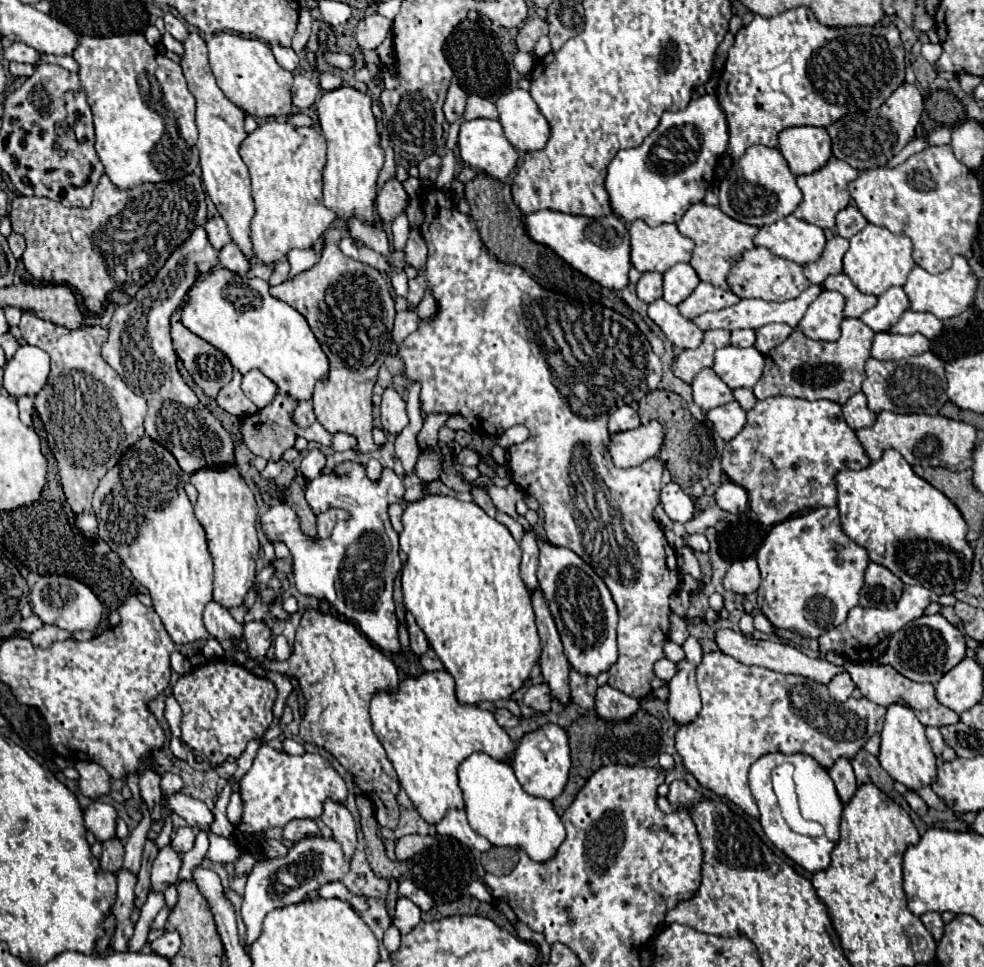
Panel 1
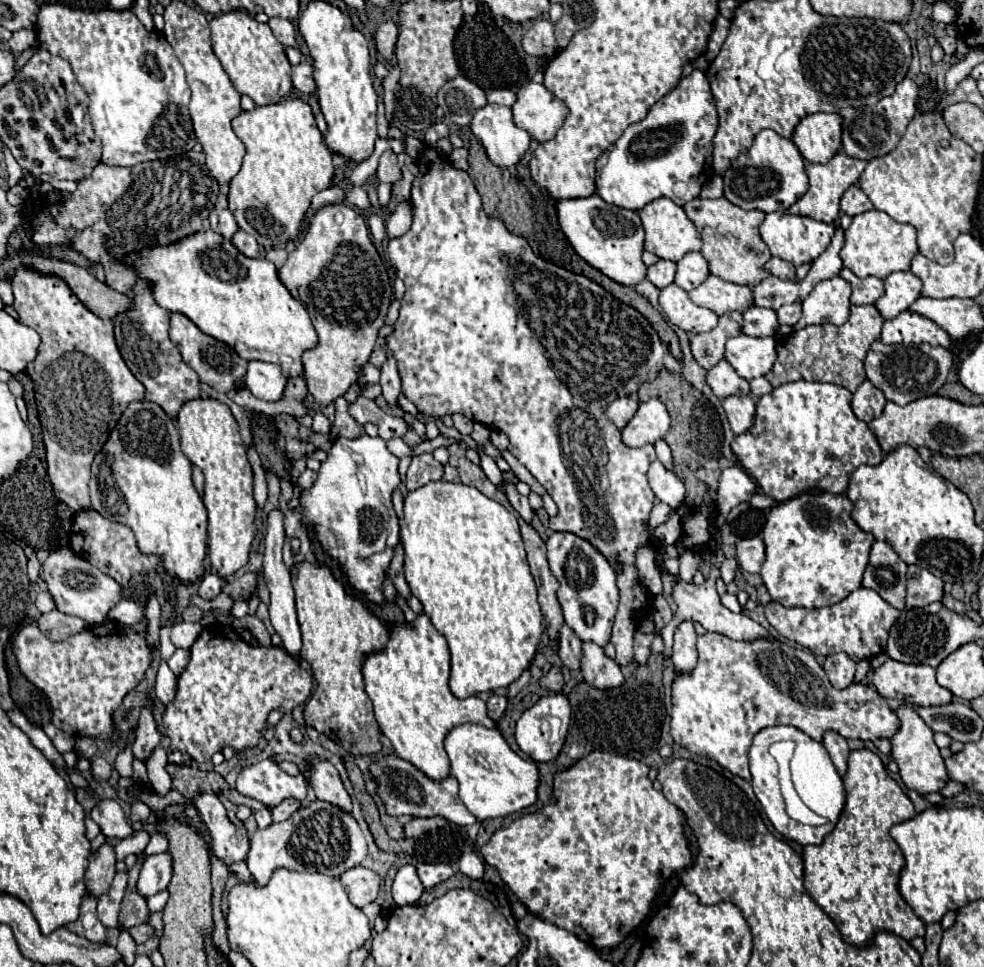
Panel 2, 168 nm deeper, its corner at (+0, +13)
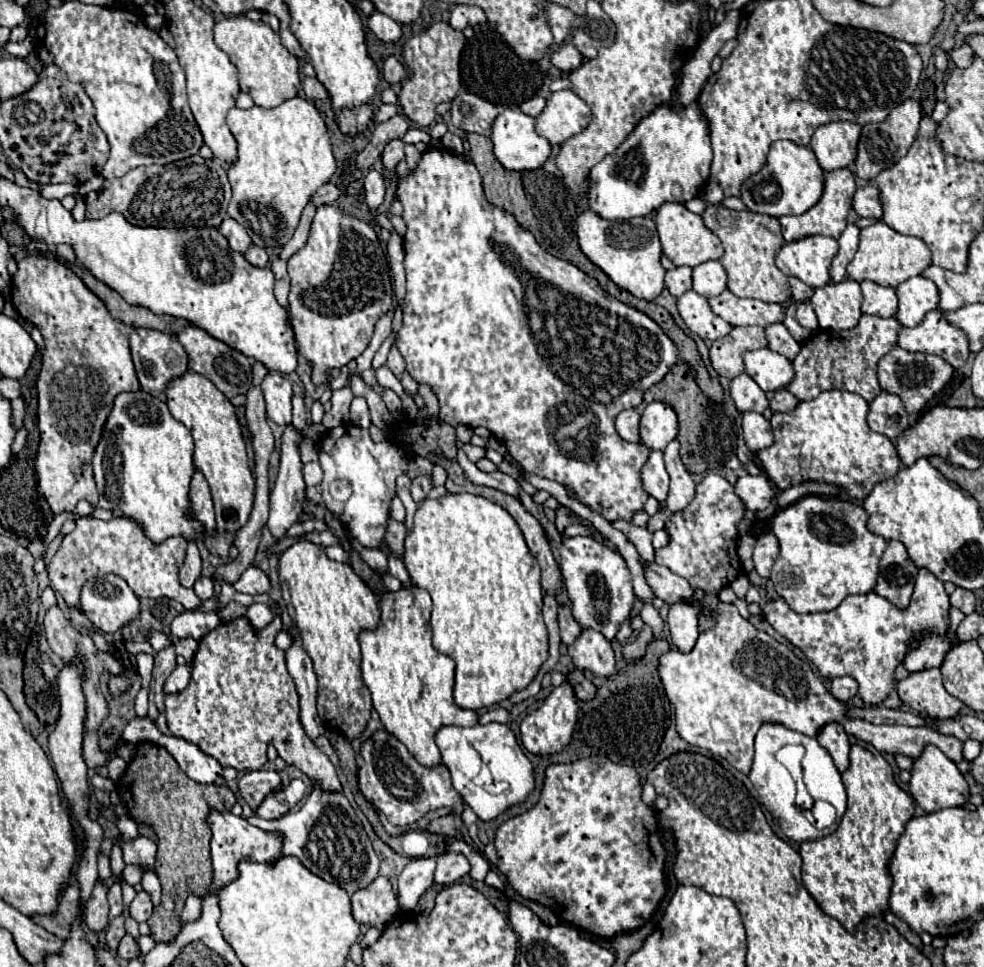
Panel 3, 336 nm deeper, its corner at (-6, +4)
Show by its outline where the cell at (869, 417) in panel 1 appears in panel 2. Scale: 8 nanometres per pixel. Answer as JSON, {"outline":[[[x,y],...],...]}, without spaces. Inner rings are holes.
{"outline":[[[864,381],[858,391],[852,397],[852,411],[860,421],[872,421],[882,413],[886,405],[886,399],[880,389],[876,389],[870,381]],[[868,409],[872,409],[872,415],[868,415]]]}

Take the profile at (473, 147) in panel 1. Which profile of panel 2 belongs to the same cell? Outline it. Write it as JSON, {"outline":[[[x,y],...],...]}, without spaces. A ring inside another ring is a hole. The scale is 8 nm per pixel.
{"outline":[[[484,105],[472,115],[470,133],[486,149],[488,159],[498,167],[510,167],[528,151],[530,135],[512,121],[510,107]]]}

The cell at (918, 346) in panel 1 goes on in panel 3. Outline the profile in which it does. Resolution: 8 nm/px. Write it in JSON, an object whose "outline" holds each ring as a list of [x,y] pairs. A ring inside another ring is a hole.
{"outline":[[[932,310],[914,328],[902,328],[898,346],[908,352],[926,352],[942,356],[956,370],[968,362],[968,338],[960,328],[954,328],[942,310]]]}

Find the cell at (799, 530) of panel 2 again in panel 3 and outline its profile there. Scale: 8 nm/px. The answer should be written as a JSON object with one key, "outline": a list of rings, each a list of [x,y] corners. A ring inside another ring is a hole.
{"outline":[[[804,496],[796,504],[778,510],[772,520],[772,532],[780,542],[780,556],[770,574],[770,580],[774,582],[778,596],[782,596],[792,610],[808,614],[808,612],[834,610],[846,596],[870,592],[876,586],[878,566],[882,552],[886,548],[886,540],[882,536],[872,534],[866,522],[868,514],[862,506],[848,504],[848,500],[840,498]]]}

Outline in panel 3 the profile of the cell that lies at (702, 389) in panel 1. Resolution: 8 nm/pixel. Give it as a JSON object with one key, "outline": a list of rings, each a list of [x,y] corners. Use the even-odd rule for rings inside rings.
{"outline":[[[740,374],[730,382],[730,396],[734,398],[736,408],[740,412],[764,414],[764,410],[768,408],[766,394],[760,390],[760,386],[748,374]]]}

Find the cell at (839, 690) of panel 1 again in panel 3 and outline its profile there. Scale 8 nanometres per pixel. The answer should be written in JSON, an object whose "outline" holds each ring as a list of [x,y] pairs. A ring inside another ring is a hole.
{"outline":[[[840,676],[840,678],[834,678],[832,680],[832,688],[830,688],[830,694],[840,700],[840,702],[848,702],[850,698],[854,698],[858,692],[858,684],[854,678],[850,676]]]}

